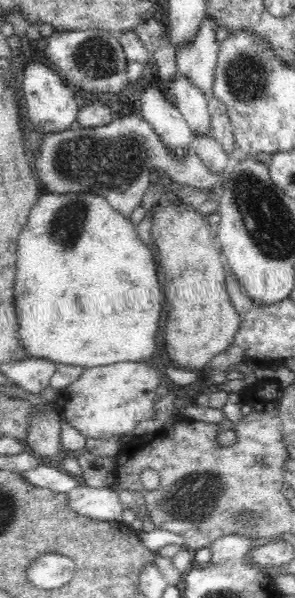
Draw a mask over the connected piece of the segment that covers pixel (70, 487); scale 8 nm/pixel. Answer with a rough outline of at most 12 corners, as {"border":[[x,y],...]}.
{"border":[[40,464],[22,474],[32,486],[68,494],[82,485],[61,467]]}

